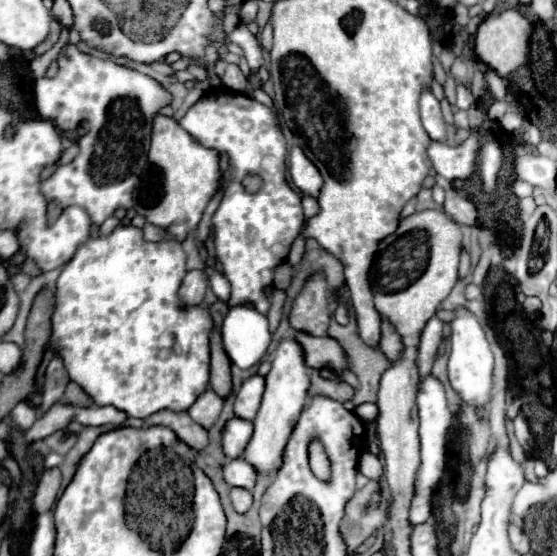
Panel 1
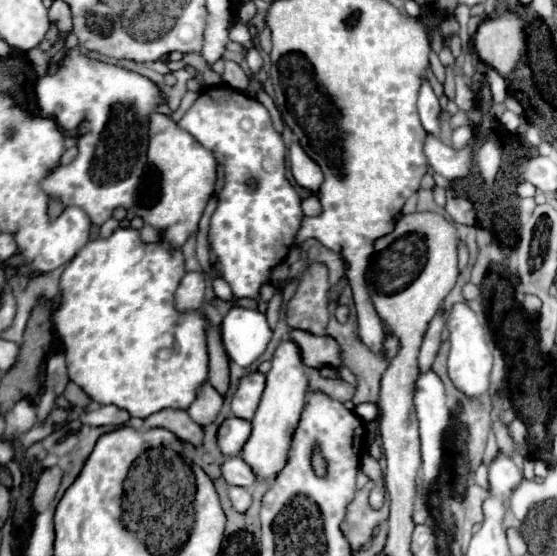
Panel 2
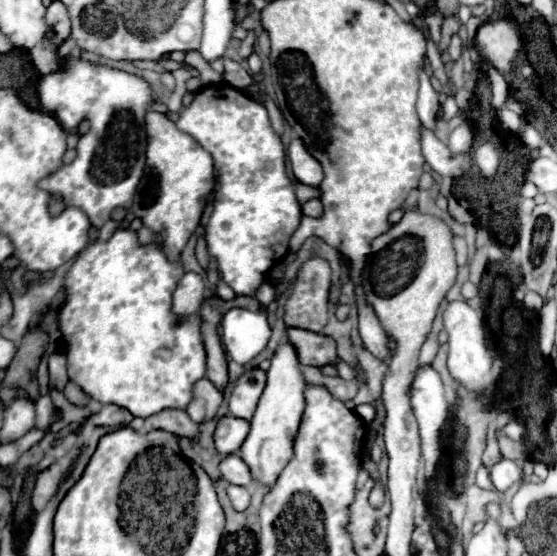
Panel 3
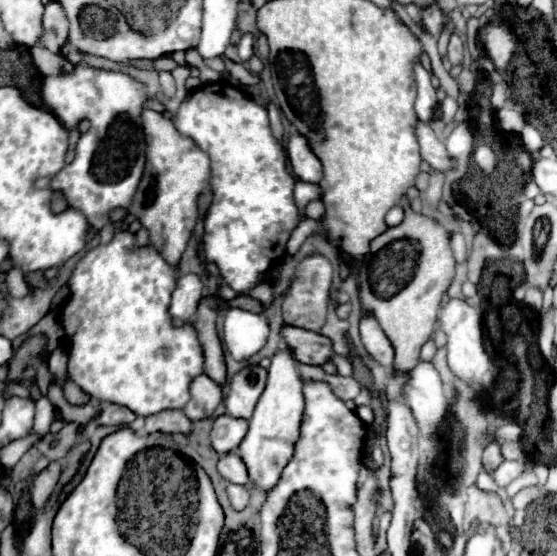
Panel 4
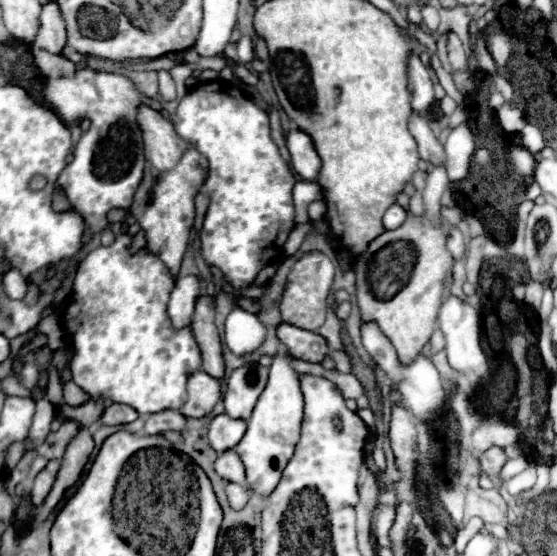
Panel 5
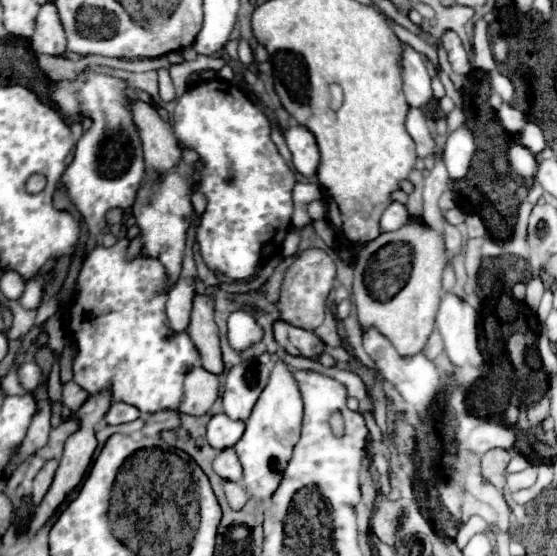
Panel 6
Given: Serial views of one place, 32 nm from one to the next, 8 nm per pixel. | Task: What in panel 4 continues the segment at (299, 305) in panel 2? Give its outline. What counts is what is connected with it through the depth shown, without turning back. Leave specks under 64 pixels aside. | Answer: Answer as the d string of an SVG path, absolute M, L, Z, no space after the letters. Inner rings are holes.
M322 254L306 256L296 266L290 288L288 288L286 296L284 296L284 302L282 302L284 322L290 324L290 326L298 326L298 328L304 328L304 330L318 332L326 322L330 284L332 284L332 264L330 264L330 260L326 256L322 256Z

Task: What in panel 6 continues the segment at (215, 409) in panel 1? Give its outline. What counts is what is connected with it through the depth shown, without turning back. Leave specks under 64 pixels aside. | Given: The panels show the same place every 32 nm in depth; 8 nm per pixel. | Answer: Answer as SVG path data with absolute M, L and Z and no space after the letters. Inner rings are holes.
M196 366L184 378L184 396L180 402L180 412L200 416L210 410L218 398L218 376Z

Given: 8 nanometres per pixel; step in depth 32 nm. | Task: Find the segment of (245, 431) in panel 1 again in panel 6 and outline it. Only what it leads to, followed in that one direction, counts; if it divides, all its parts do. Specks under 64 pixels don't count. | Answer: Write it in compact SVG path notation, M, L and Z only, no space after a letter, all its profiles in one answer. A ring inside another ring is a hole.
M214 414L206 428L206 440L214 450L234 446L242 434L244 434L244 422L232 420L226 414Z

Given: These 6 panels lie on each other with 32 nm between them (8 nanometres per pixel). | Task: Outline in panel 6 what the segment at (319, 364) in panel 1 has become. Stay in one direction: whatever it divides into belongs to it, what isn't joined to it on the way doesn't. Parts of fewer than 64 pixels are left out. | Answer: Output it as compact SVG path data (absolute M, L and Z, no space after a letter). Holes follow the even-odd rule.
M276 320L272 324L272 330L274 330L274 340L278 340L278 344L284 350L288 350L288 354L318 358L326 350L324 342L318 336L314 336L308 330L296 328L292 324L284 324L284 320Z

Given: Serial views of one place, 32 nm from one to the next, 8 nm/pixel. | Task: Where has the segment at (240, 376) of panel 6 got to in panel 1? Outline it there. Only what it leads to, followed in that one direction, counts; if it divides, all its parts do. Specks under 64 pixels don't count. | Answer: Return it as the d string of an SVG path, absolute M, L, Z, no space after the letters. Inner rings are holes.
M260 374L246 378L234 400L234 414L244 420L254 420L260 408L262 394L264 394L264 378Z

